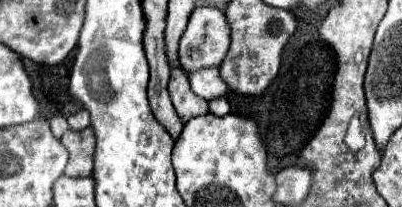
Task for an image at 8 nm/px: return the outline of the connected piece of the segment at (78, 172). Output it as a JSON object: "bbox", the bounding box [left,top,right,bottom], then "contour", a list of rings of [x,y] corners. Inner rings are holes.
{"bbox":[61,128,95,176],"contour":[[[93,128],[85,130],[67,130],[61,138],[63,146],[69,152],[69,162],[65,168],[67,176],[91,176],[93,172],[93,154],[95,154],[95,132]]]}

